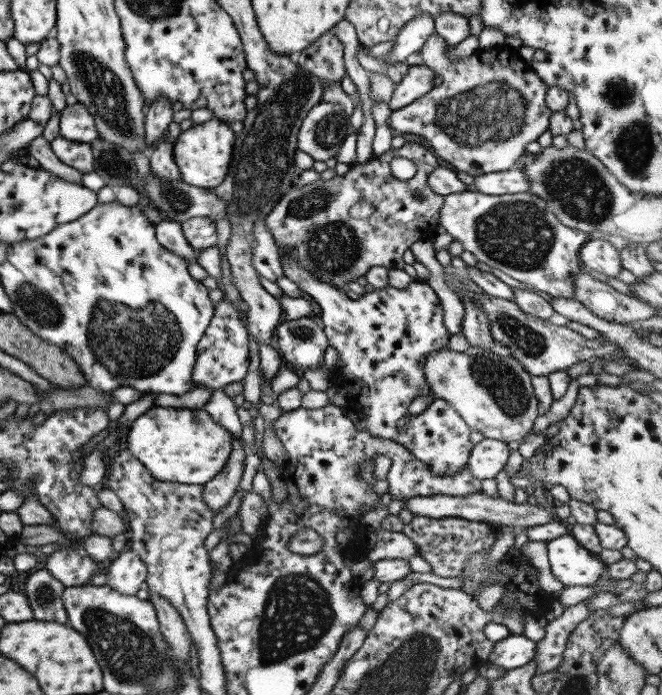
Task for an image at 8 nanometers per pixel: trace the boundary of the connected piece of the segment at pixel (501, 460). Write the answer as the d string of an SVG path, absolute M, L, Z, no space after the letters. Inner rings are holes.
M485 438L473 445L466 468L481 481L495 478L506 466L510 453L506 442Z

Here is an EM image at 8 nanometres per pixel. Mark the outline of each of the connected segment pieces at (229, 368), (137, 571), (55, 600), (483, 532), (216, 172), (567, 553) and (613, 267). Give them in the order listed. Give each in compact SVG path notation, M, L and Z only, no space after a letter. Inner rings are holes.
M222 299L214 306L214 317L210 320L196 350L196 364L192 372L194 386L212 390L222 389L232 382L243 381L249 365L249 334L246 320L240 319L238 311L229 300Z
M131 549L113 556L106 564L108 586L119 593L136 595L147 578L147 566L142 562L140 555Z
M44 553L37 555L39 567L32 571L23 592L30 601L36 620L68 624L68 614L62 600L66 586L47 572L46 568L41 567L47 556Z
M414 516L401 532L412 540L419 555L430 564L432 573L440 578L460 577L466 569L470 554L489 554L495 543L493 524L460 518L442 518L432 520L424 516Z
M214 118L182 131L174 143L174 160L181 180L190 186L214 190L226 177L236 135L224 122Z
M570 533L548 541L547 554L552 574L565 587L590 587L606 575L608 565L583 548Z
M588 238L580 249L579 260L585 267L609 277L617 277L623 269L619 251L612 243L602 239Z

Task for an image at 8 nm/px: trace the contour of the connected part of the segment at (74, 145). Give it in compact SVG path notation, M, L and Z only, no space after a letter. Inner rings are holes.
M58 136L51 142L51 147L61 162L80 173L86 175L94 171L94 156L89 143L74 142Z

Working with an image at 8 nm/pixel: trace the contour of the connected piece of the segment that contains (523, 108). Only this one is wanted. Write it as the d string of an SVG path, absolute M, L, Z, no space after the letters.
M433 32L419 50L425 65L442 78L442 83L408 106L391 112L390 128L396 134L422 136L437 157L456 172L476 177L515 168L518 158L527 154L526 144L549 130L553 113L545 104L547 84L519 58L516 48L478 50L459 61L450 61L444 53L446 45Z

